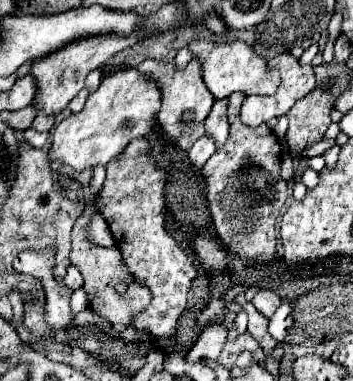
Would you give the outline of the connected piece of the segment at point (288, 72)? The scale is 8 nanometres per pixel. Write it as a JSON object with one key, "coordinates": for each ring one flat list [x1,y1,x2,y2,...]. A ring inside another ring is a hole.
{"coordinates":[[291,53,277,55,269,61,271,67,281,71,281,85,271,97,247,97,241,107,241,121,249,127,259,127,271,117,285,115,295,101,303,99,315,89,315,75,311,65,299,65]]}

